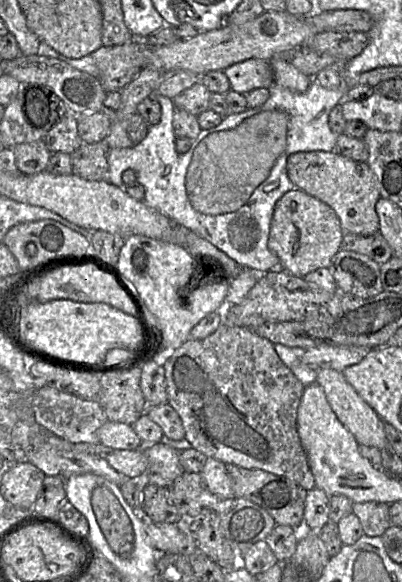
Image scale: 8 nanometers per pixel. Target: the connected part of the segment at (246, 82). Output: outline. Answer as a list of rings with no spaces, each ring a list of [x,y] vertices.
[[[248,59],[224,71],[229,79],[231,90],[247,94],[258,88],[271,88],[274,85],[274,75],[270,62],[262,59]]]

